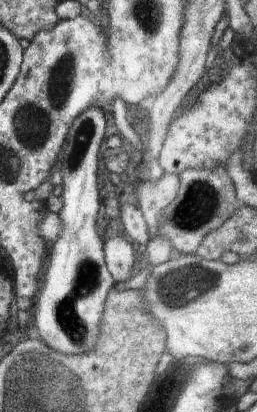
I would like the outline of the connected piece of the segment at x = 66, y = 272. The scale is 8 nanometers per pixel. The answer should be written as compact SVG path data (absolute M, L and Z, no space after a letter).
M102 108L86 109L72 121L57 162L56 168L63 177L62 210L57 213L62 221L62 233L54 241L48 255L44 285L36 293L36 305L33 307L39 338L64 355L84 355L96 349L96 341L100 341L98 335L104 304L115 285L105 262L102 239L98 235L98 215L102 203L98 189L98 166L108 135Z

